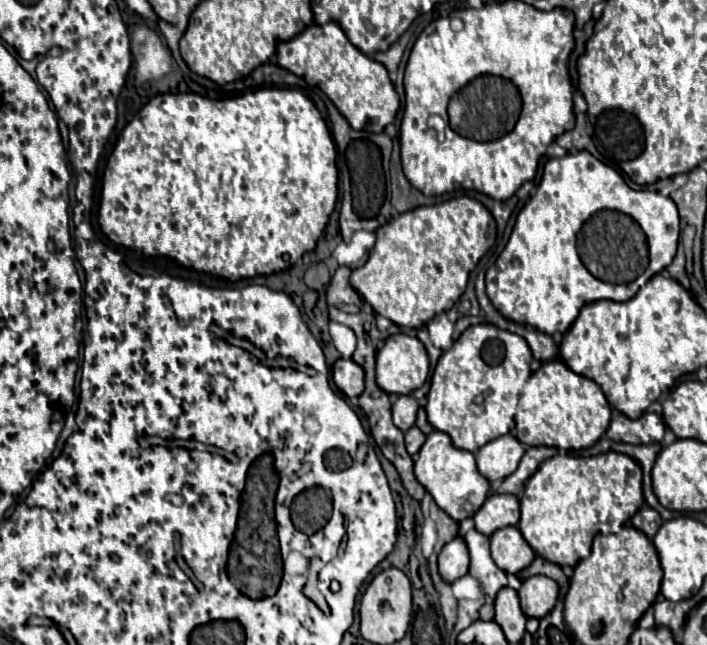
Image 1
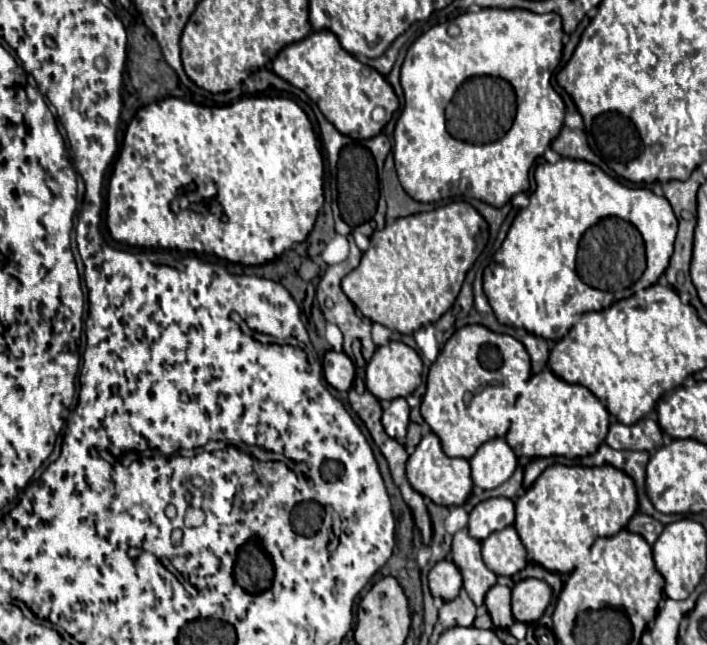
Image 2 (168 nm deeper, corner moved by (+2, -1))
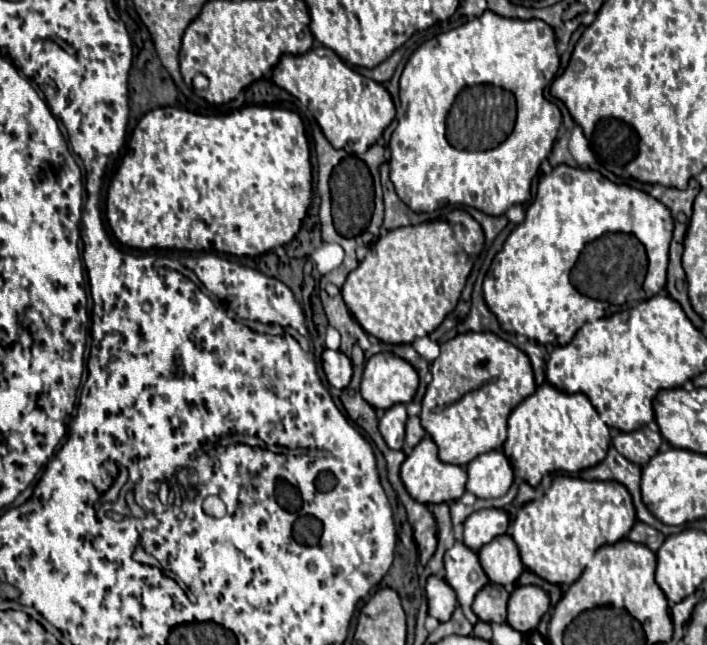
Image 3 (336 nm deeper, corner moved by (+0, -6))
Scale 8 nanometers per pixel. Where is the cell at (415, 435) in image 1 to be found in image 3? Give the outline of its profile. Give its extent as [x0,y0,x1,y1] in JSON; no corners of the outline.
[406,416,426,448]

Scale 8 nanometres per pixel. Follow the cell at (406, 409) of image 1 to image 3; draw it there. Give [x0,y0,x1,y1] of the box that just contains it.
[380,404,408,450]

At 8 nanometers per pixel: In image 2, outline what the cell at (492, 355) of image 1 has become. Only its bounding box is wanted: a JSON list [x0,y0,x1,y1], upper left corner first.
[420,325,536,459]

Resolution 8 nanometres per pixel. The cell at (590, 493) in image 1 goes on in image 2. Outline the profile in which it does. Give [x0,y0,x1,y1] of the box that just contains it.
[514,465,638,573]

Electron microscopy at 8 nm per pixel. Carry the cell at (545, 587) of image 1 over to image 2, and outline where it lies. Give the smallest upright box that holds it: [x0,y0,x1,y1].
[512,579,552,623]

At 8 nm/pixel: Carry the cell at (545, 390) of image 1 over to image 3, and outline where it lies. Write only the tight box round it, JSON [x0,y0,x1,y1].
[504,382,610,486]

